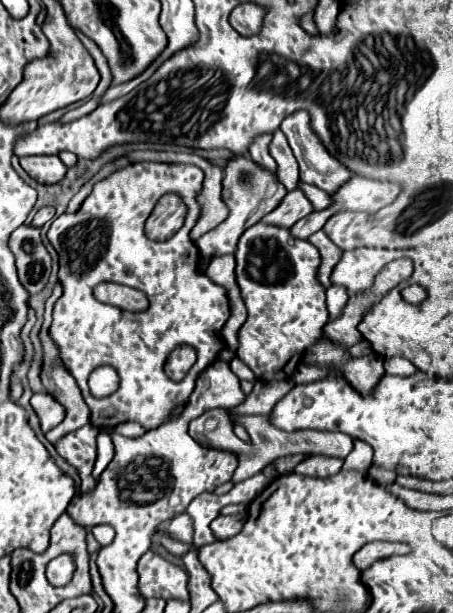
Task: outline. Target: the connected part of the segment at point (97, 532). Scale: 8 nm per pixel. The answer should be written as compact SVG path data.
M105 524L103 526L93 526L91 532L93 532L93 536L97 538L97 542L101 546L107 546L113 540L113 536L115 536L115 530L111 526L105 526Z

